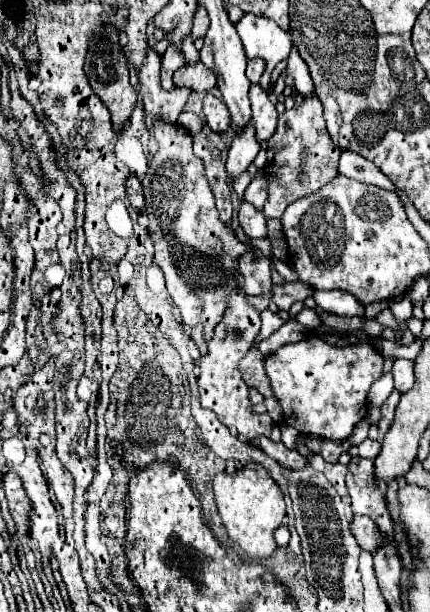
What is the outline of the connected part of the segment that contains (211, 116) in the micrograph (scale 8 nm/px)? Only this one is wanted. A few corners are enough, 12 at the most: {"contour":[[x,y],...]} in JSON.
{"contour":[[212,93],[204,97],[204,115],[212,131],[230,125],[226,105]]}

